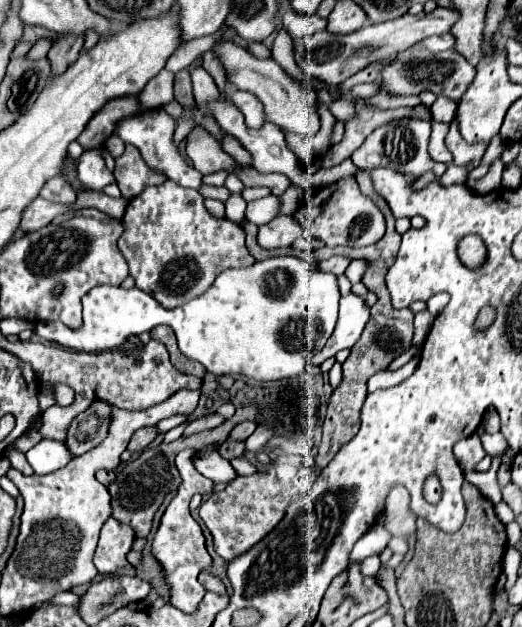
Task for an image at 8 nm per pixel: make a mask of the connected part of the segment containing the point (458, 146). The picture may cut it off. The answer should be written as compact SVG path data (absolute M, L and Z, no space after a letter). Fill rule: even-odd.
M456 120L452 122L450 126L450 132L446 136L446 146L448 150L452 152L452 158L454 158L454 164L458 166L464 166L464 164L470 164L472 168L476 168L480 164L480 158L486 150L484 144L468 144L460 132L458 132L458 124Z

